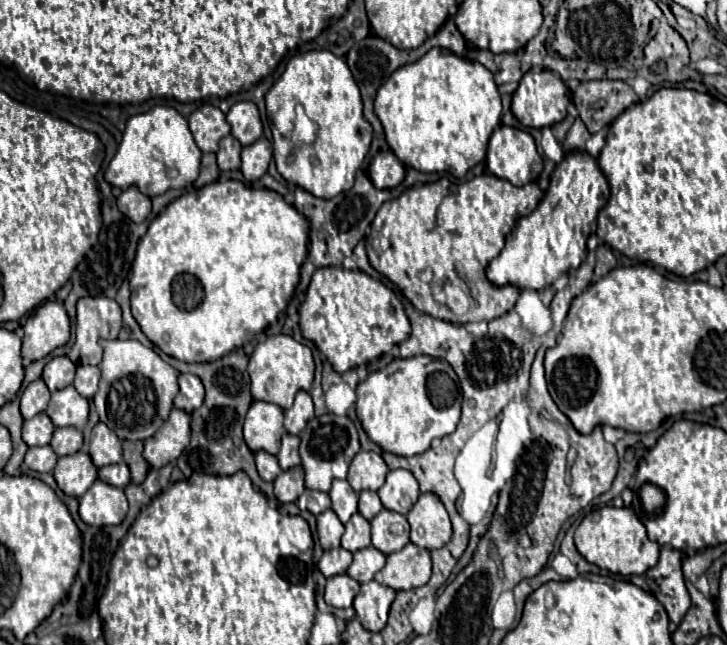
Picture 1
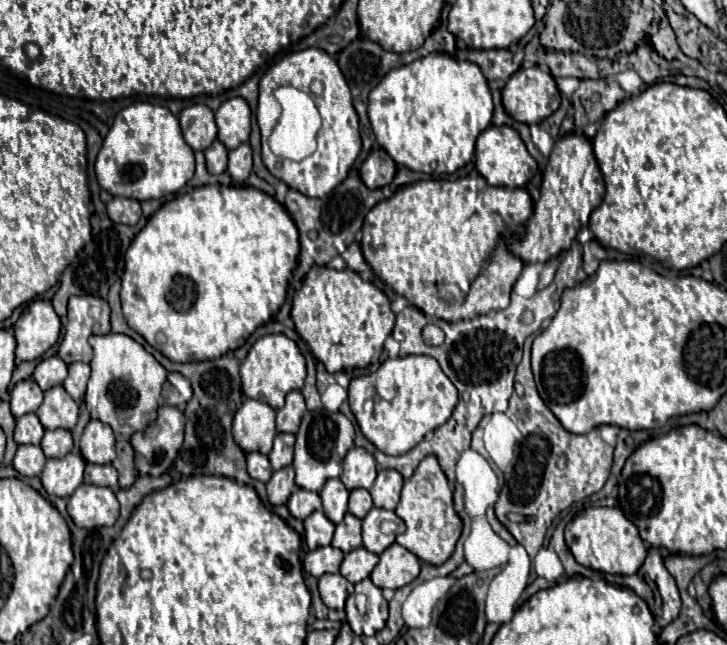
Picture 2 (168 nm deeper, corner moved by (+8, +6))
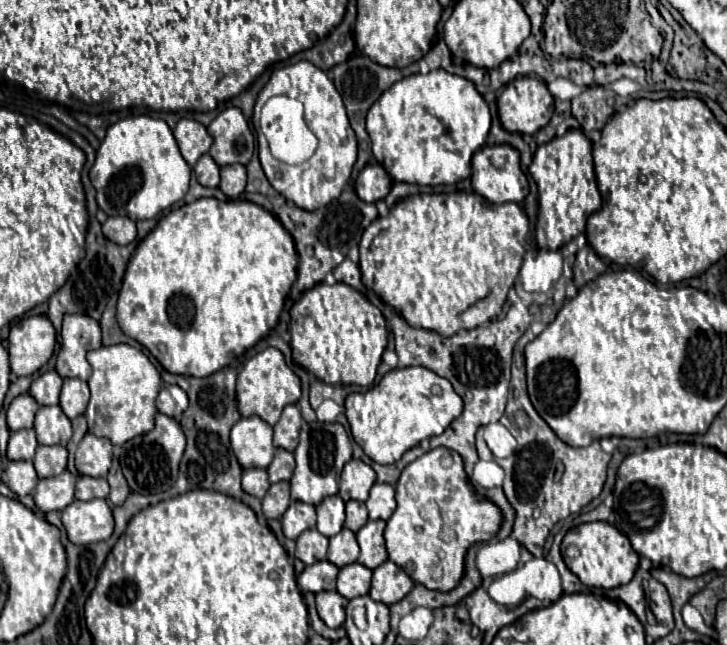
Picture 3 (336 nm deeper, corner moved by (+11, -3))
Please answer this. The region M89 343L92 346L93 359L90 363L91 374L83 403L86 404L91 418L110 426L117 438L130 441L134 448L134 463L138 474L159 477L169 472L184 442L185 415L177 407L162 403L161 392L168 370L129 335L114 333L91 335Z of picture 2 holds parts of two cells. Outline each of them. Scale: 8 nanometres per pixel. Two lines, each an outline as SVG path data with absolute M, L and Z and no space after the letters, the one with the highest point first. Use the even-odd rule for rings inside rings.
M91 335L89 343L93 359L83 403L91 418L110 426L117 438L129 439L135 433L144 432L157 418L168 370L129 335Z
M161 404L157 412L157 418L146 430L135 433L128 440L134 448L134 463L138 474L159 477L172 469L174 460L179 454L184 442L185 415L184 412L171 405Z

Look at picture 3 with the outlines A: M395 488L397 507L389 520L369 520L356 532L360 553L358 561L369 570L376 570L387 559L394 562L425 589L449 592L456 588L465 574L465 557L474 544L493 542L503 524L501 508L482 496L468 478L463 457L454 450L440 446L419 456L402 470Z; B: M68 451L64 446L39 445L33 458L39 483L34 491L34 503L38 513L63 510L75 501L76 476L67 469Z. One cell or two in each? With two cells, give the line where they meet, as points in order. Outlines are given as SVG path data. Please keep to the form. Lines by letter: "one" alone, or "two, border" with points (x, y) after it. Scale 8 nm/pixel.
A: two, border (386, 521), (383, 539), (388, 558)
B: two, border (66, 469), (57, 475), (39, 479)

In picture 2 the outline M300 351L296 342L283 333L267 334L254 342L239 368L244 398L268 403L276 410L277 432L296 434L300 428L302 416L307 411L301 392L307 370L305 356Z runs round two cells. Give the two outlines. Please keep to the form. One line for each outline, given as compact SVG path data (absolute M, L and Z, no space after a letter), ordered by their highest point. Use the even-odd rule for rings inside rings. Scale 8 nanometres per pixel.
M283 333L257 339L239 368L244 398L268 403L275 410L283 407L287 393L301 390L306 379L305 356L300 351L296 342Z
M301 390L287 393L284 406L276 410L275 425L277 432L297 433L302 416L307 411L304 400Z

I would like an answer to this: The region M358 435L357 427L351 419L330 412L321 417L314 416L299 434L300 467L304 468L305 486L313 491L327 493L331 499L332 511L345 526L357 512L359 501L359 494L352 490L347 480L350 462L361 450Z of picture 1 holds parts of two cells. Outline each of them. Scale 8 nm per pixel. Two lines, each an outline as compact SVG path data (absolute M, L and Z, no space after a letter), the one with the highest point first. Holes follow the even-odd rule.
M332 413L314 416L307 423L304 431L301 431L299 454L301 464L304 468L305 486L313 491L327 493L335 480L347 480L350 462L360 452L360 442L357 427L348 417L338 417Z
M335 480L335 482L332 482L332 487L327 494L331 499L332 511L346 526L352 515L357 512L359 494L352 490L348 480Z

